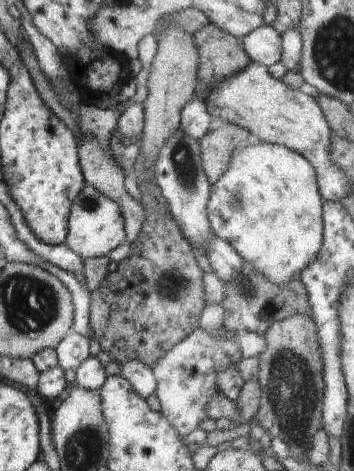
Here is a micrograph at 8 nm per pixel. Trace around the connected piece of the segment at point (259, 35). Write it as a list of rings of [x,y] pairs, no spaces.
[[[262,25],[241,39],[246,54],[252,61],[272,66],[281,60],[282,40],[272,25]]]

